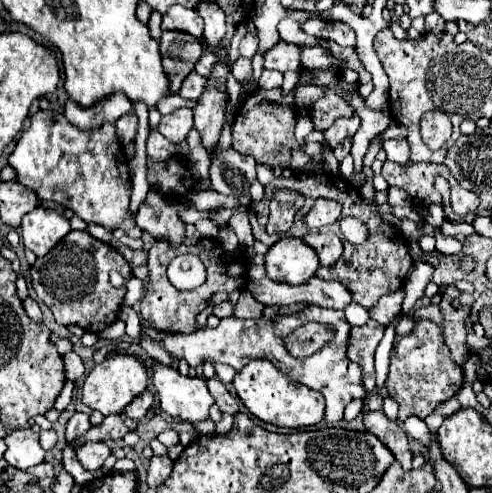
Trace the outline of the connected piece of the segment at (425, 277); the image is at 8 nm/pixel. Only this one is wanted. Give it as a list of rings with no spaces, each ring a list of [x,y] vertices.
[[[426,261],[414,263],[414,267],[410,269],[410,273],[406,277],[406,283],[404,283],[404,289],[406,289],[406,299],[404,299],[404,307],[402,307],[404,313],[410,313],[412,307],[414,307],[414,303],[422,297],[426,285],[432,279],[434,269],[436,267],[430,265],[430,263],[426,263]]]

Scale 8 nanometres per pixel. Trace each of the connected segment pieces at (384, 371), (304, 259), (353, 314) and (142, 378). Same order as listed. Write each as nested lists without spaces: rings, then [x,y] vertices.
[[[393,321],[385,327],[383,338],[375,352],[376,388],[381,388],[388,376],[395,327]]]
[[[284,235],[266,253],[266,275],[278,283],[302,285],[316,275],[318,267],[316,251],[296,237]]]
[[[350,303],[350,305],[344,309],[344,313],[346,313],[350,325],[364,325],[364,323],[370,321],[370,309],[360,307],[360,305],[356,305],[356,303]]]
[[[116,353],[110,355],[104,363],[94,365],[94,369],[86,375],[84,387],[82,387],[82,401],[90,409],[98,409],[102,415],[120,413],[136,395],[140,395],[150,379],[152,371],[146,367],[146,363],[136,355],[124,355]]]

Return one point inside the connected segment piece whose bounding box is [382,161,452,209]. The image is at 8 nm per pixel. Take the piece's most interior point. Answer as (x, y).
(417, 178)

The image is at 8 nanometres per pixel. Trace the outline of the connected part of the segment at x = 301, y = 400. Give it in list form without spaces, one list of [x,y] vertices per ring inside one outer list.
[[[250,361],[244,369],[236,371],[234,389],[246,409],[260,421],[296,429],[316,425],[324,419],[324,397],[320,397],[320,393],[316,393],[314,389],[310,391],[306,385],[290,381],[270,361]]]

